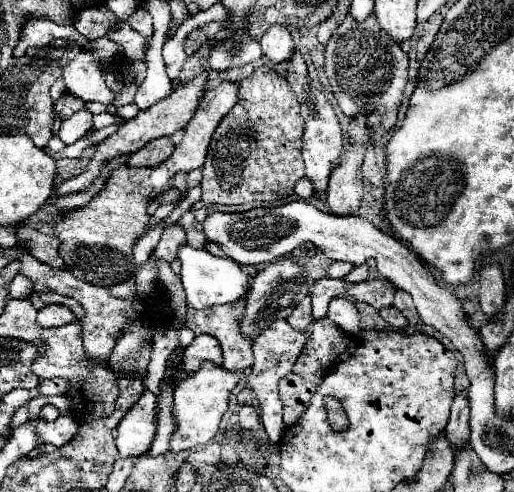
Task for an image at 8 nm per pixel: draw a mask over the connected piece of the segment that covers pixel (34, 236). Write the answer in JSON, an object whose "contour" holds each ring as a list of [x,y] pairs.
{"contour":[[[22,225],[16,229],[16,237],[18,237],[18,243],[24,243],[24,245],[28,243],[30,255],[40,263],[46,263],[54,269],[66,269],[62,257],[58,255],[60,239],[56,239],[54,235],[46,235],[28,225]]]}

